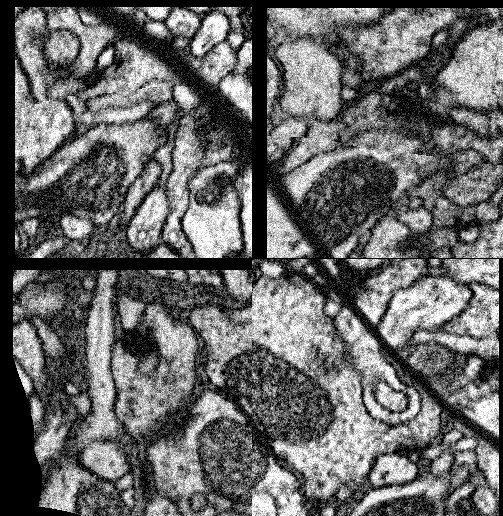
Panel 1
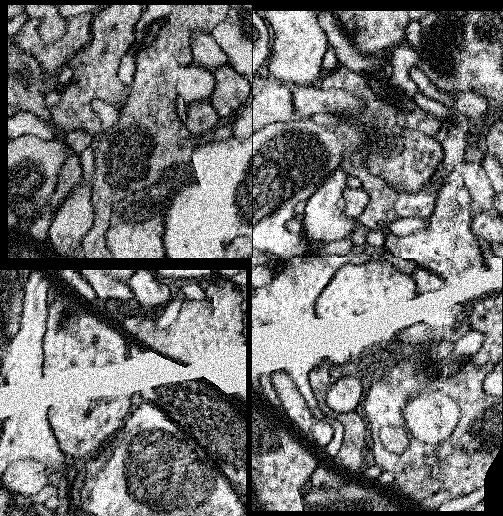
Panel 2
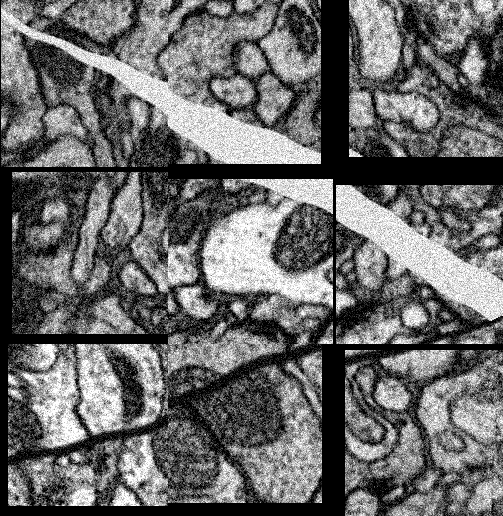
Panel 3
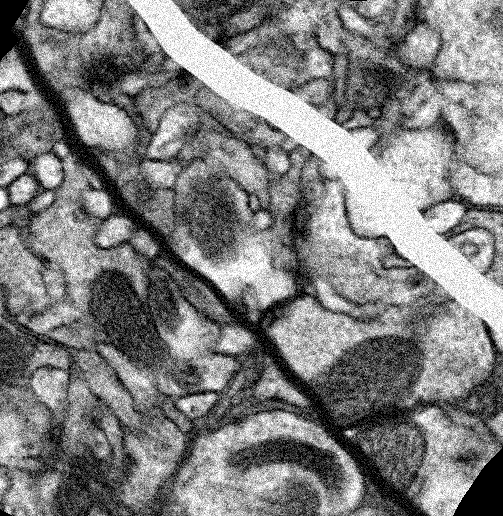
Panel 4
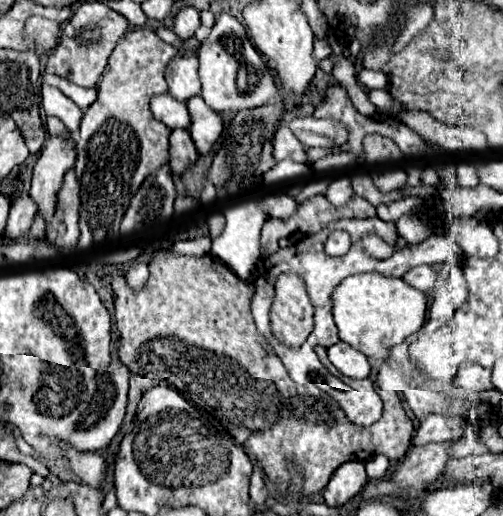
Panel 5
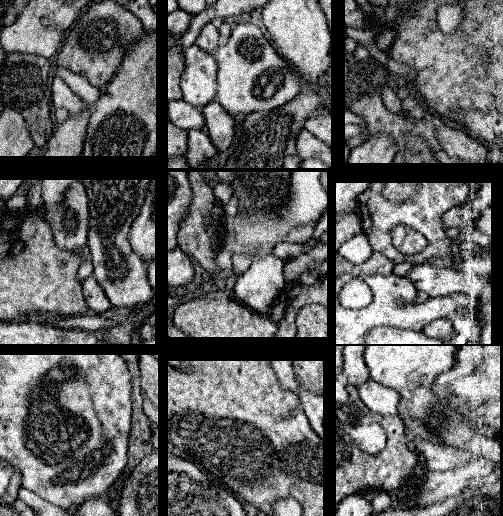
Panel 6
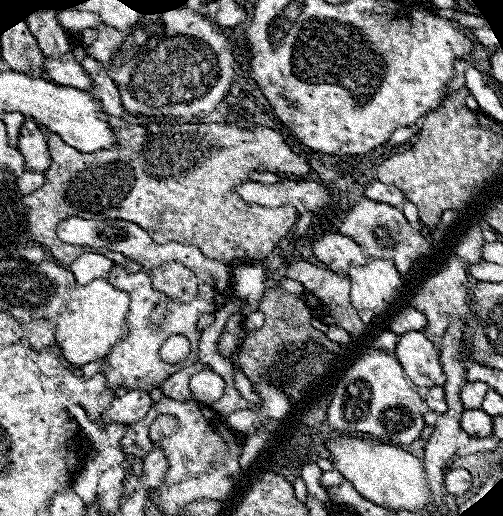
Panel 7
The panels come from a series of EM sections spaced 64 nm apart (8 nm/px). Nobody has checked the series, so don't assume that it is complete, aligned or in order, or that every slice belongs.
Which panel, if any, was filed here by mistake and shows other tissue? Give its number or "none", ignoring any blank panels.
none

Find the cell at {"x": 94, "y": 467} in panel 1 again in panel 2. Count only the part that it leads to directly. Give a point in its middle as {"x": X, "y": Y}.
{"x": 24, "y": 478}

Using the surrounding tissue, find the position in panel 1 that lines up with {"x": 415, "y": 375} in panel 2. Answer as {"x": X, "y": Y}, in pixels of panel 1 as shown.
{"x": 472, "y": 369}

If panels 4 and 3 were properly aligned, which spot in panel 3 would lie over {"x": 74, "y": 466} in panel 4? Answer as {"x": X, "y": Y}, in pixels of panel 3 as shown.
{"x": 21, "y": 186}

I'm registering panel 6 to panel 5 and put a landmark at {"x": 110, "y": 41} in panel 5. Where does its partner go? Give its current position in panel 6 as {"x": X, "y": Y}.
{"x": 122, "y": 41}

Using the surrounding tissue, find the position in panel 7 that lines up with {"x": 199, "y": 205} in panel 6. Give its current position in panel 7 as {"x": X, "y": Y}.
{"x": 351, "y": 314}

